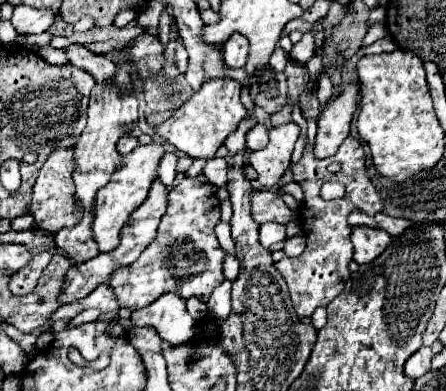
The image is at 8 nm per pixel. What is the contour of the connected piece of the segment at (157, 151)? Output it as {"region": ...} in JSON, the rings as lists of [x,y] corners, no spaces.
{"region":[[[151,142],[147,146],[137,146],[133,152],[123,156],[121,166],[115,170],[115,174],[111,176],[107,186],[103,186],[97,192],[97,206],[95,206],[97,218],[93,222],[93,238],[99,246],[99,250],[115,250],[119,246],[121,228],[129,222],[131,212],[137,206],[141,206],[143,200],[147,198],[151,184],[159,176],[157,168],[159,168],[159,162],[163,156],[165,156],[165,148],[157,142]]]}

